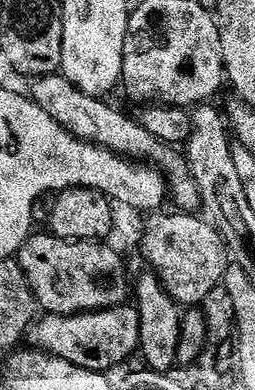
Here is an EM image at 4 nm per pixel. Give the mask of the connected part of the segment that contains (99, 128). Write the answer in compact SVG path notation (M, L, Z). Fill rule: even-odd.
M62 73L58 75L43 75L30 84L30 98L34 99L53 121L57 121L69 133L87 143L94 143L96 147L104 147L116 151L118 155L125 155L132 161L150 161L158 170L162 171L168 188L171 188L171 199L180 212L195 213L200 210L201 202L199 190L194 177L188 167L188 162L182 154L179 155L174 146L162 143L153 133L149 133L139 124L138 118L126 115L115 107L110 107L107 101L97 97L89 97L89 93L81 93L73 81L69 81Z

